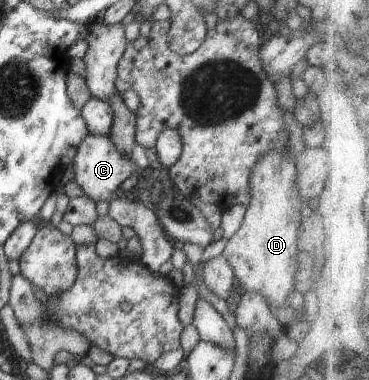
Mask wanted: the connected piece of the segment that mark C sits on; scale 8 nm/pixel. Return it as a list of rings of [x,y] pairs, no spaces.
[[[89,134],[80,143],[72,165],[74,166],[74,181],[82,188],[84,194],[94,202],[110,201],[120,193],[122,183],[137,169],[131,157],[125,157],[108,136]]]

